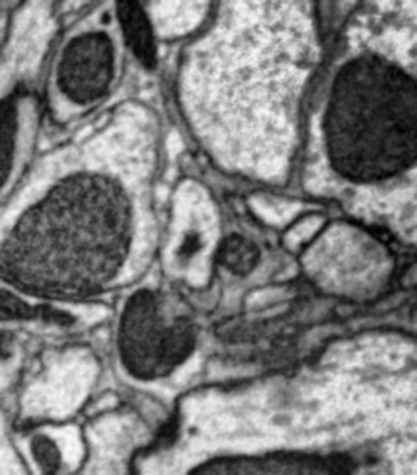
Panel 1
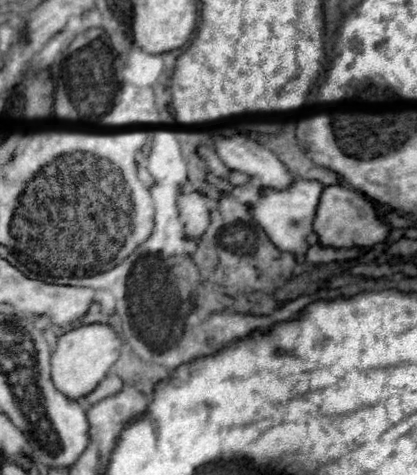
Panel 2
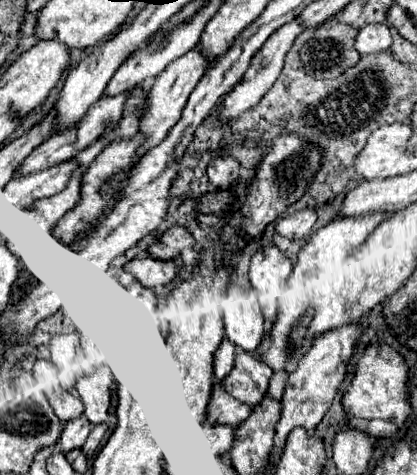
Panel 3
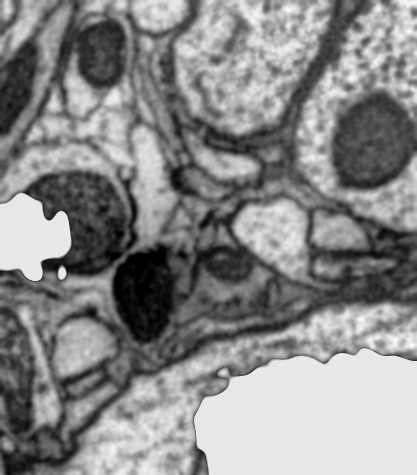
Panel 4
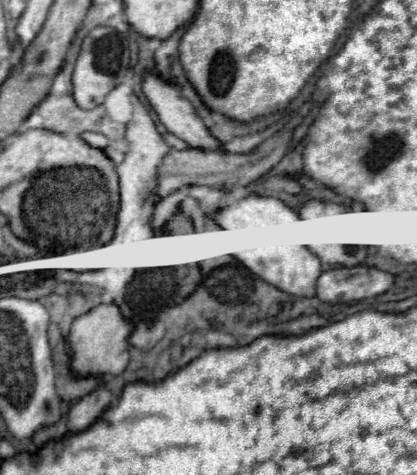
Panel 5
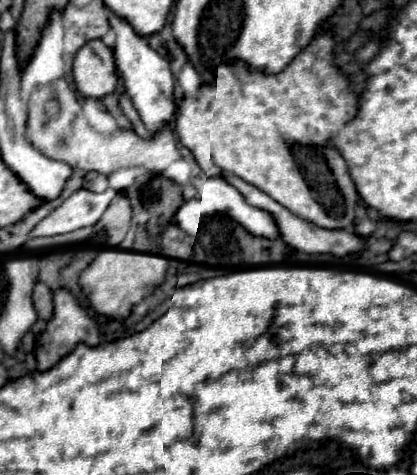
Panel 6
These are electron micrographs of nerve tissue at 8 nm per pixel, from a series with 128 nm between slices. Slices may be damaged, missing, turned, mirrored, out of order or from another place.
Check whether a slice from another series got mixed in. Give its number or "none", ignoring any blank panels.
3

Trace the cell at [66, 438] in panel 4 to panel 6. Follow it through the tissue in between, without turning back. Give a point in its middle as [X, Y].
[72, 325]

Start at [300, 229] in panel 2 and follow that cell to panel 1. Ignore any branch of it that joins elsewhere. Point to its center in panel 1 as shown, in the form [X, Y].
[308, 228]

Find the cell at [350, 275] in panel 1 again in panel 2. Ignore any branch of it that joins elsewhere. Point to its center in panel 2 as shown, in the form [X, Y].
[343, 218]

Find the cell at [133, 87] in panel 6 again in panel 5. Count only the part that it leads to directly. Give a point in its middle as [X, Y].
[178, 116]

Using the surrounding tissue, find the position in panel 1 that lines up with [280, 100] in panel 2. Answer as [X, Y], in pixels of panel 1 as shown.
[282, 83]

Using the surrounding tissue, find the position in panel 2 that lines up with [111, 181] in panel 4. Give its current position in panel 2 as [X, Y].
[114, 165]

